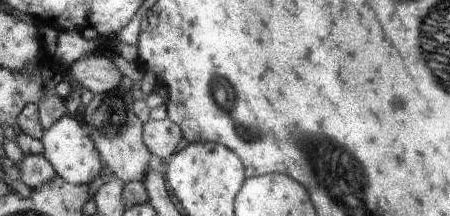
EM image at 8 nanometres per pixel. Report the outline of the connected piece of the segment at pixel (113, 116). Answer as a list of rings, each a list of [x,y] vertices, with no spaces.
[[[134,86],[124,90],[123,87],[117,87],[105,93],[93,94],[91,102],[82,107],[80,112],[85,122],[84,130],[91,136],[100,157],[103,157],[103,165],[125,184],[132,181],[143,182],[146,171],[157,163],[142,138],[144,123],[133,112],[134,100],[131,93],[137,88],[138,86]]]

